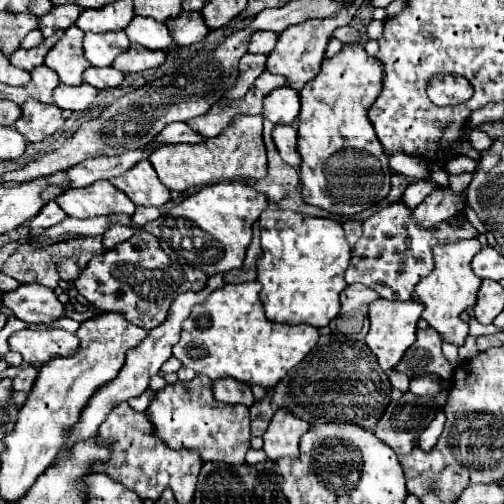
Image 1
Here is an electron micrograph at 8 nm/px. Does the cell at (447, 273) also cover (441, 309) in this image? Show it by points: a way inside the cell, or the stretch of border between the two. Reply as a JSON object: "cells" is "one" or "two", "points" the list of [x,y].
{"cells":"one","points":[[447,291]]}

